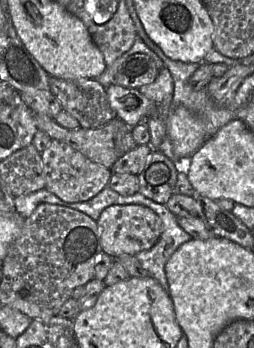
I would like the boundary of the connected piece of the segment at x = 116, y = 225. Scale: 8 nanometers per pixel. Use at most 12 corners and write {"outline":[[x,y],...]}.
{"outline":[[110,205],[96,223],[113,258],[151,249],[163,227],[150,208]]}

